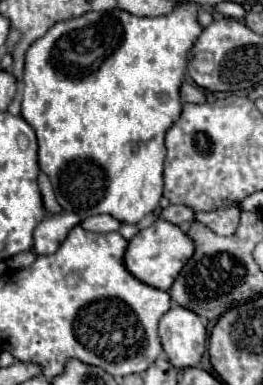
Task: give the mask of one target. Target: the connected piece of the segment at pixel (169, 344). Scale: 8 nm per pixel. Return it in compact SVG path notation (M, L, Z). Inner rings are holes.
M174 305L168 313L162 315L160 339L168 361L176 369L198 365L206 351L204 321L184 307Z

